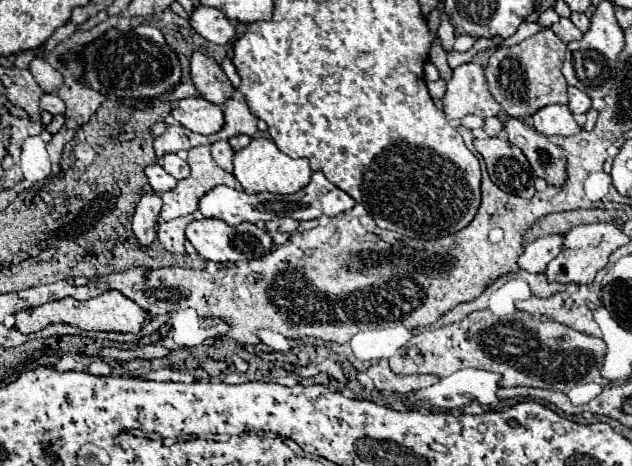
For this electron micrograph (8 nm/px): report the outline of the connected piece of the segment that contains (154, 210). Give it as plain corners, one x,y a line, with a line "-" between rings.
146,193
134,211
132,229
142,245
150,245
156,239
156,223
162,209
162,197
158,193

